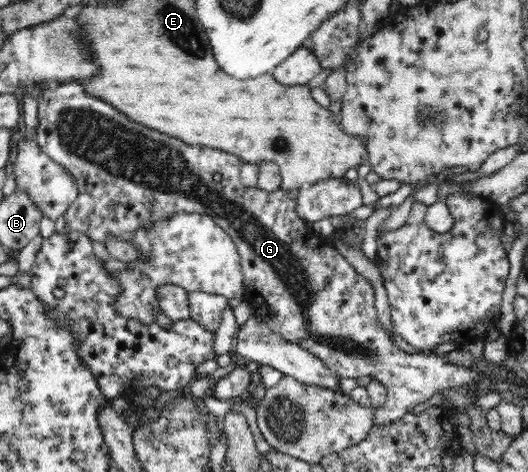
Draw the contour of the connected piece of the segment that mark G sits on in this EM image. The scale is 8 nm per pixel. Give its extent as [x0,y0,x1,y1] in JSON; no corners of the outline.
[36,82,485,425]

